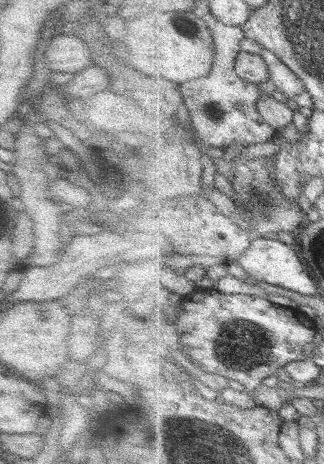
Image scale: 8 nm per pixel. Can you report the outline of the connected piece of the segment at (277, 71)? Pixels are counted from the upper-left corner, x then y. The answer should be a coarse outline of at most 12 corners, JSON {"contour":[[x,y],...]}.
{"contour":[[265,48],[271,81],[288,100],[307,86],[278,54]]}

